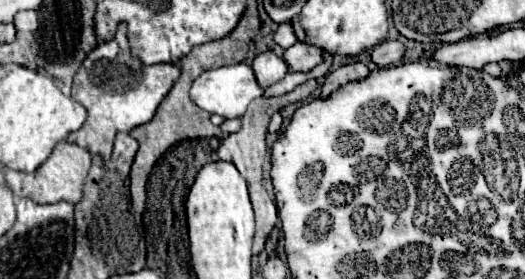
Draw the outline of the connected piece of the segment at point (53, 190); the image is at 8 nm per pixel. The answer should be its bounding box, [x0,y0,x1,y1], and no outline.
[18,141,92,205]

